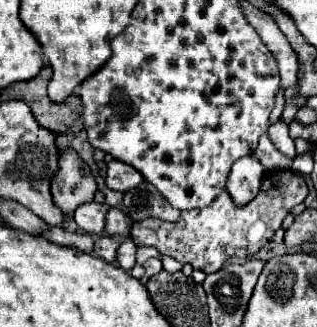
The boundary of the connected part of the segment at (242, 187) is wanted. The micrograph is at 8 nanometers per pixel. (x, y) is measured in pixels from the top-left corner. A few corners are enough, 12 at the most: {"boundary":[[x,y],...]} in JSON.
{"boundary":[[255,155],[237,159],[227,191],[249,203],[261,185],[263,165]]}

